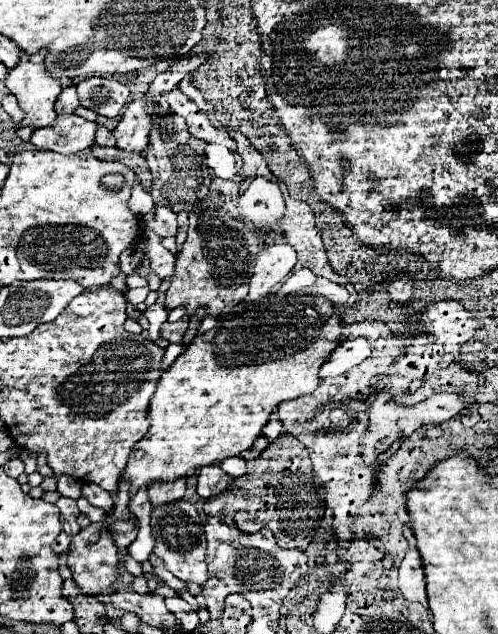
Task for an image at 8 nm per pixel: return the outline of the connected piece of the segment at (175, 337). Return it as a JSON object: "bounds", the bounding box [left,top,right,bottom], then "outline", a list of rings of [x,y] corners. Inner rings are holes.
{"bounds":[160,315,188,343],"outline":[[[188,315],[186,317],[182,317],[180,321],[176,321],[176,323],[164,323],[162,327],[160,327],[160,335],[164,337],[164,339],[168,339],[170,343],[182,343],[182,337],[184,337],[184,333],[186,333],[186,329],[188,329]]]}

